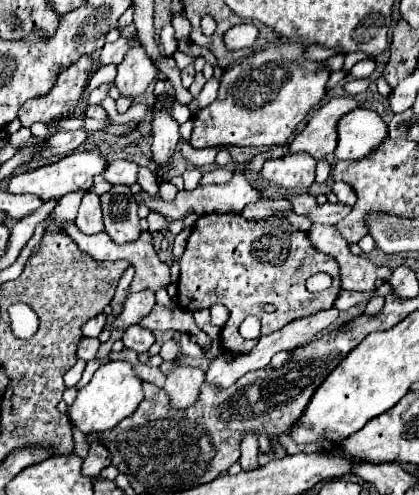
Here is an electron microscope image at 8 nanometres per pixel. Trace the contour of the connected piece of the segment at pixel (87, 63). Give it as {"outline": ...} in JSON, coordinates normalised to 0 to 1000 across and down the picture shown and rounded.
{"outline":[[[200,113],[181,129],[172,129],[162,141],[148,141],[119,190],[57,206],[57,214],[43,226],[53,255],[72,259],[81,246],[119,246],[134,234],[167,238],[220,149],[220,137],[224,137],[220,117]]]}

